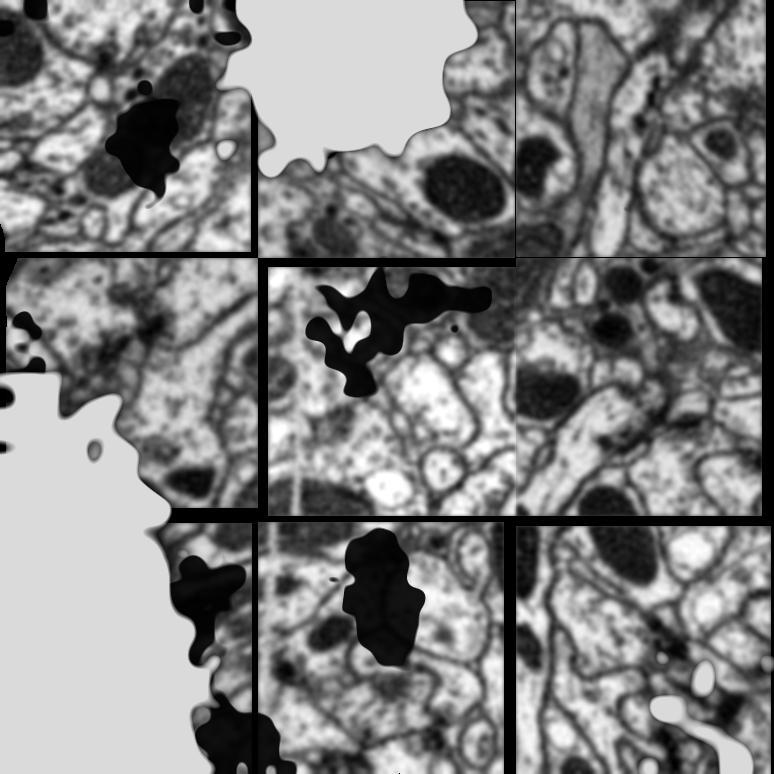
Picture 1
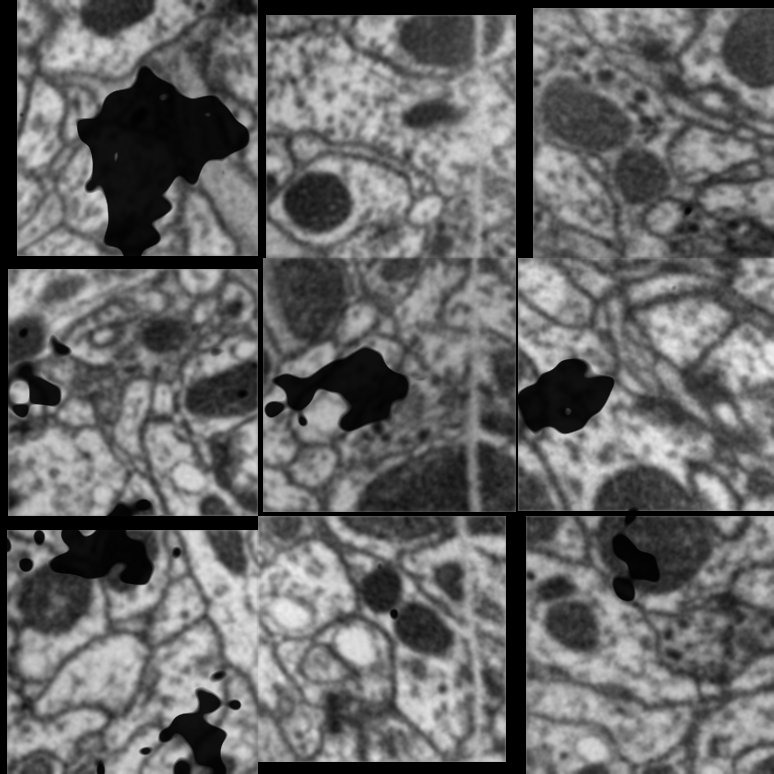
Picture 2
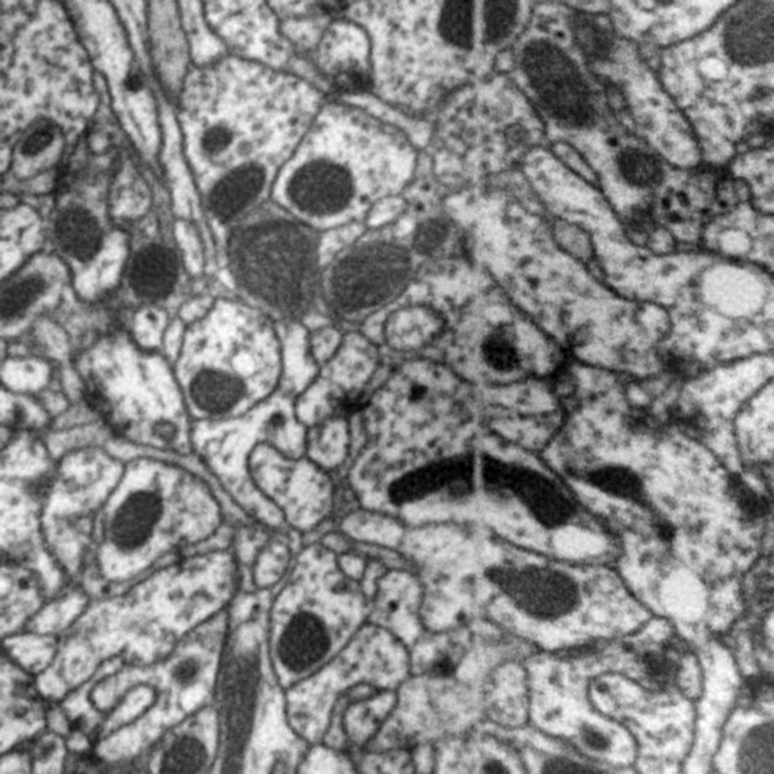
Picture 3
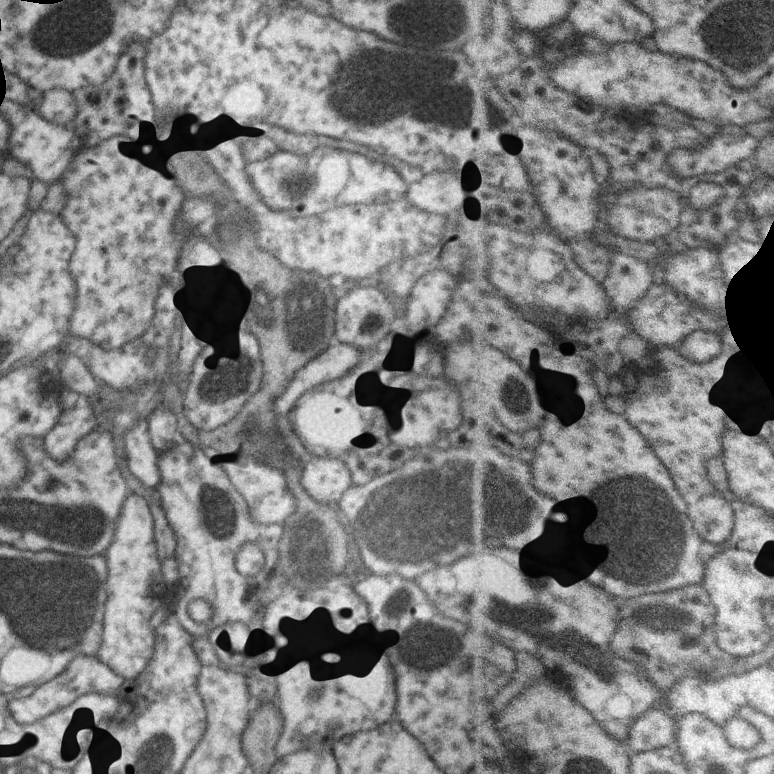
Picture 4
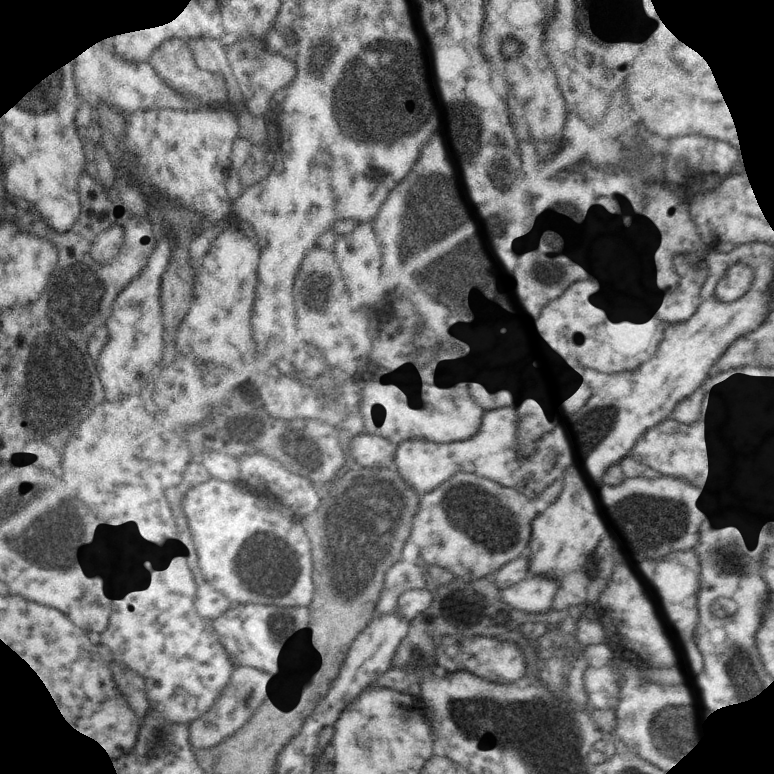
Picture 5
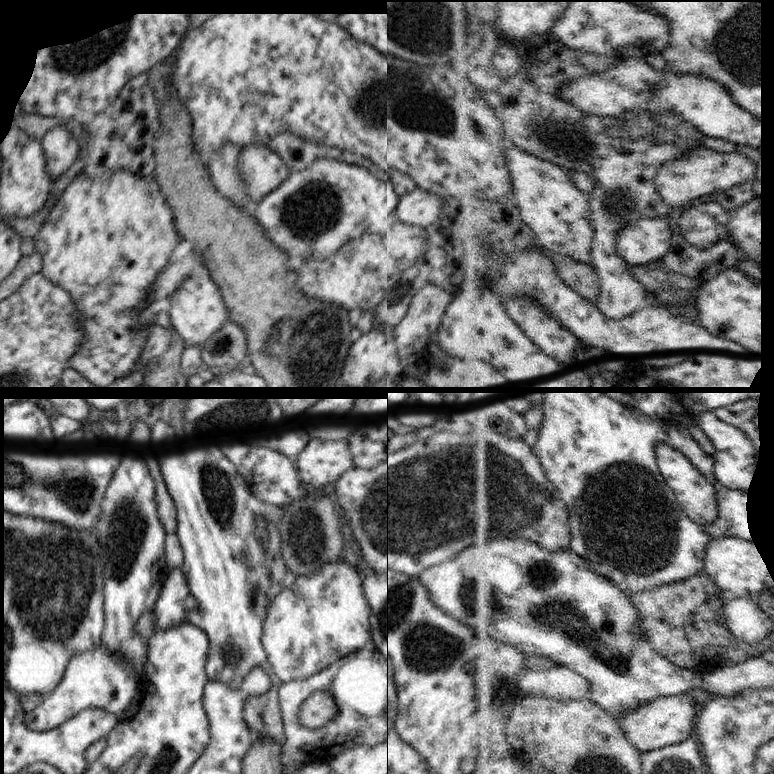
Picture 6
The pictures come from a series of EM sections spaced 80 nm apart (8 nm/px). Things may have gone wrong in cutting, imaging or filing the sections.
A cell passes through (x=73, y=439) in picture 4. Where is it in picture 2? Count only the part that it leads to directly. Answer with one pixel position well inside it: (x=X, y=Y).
(x=77, y=411)

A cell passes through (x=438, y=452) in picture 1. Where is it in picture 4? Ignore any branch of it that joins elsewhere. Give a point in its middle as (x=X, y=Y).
(x=325, y=479)

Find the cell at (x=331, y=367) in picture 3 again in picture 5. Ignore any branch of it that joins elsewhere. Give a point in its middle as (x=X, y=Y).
(x=437, y=412)

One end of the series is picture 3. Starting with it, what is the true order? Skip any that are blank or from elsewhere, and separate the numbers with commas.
3, 1, 5, 2, 6, 4

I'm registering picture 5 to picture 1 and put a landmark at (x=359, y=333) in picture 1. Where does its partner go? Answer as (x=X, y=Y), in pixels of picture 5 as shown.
(x=319, y=392)

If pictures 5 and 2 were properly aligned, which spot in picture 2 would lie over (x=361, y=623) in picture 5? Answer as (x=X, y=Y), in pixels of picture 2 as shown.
(x=231, y=233)

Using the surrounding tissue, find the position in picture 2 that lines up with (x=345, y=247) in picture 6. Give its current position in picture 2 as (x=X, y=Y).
(x=347, y=233)

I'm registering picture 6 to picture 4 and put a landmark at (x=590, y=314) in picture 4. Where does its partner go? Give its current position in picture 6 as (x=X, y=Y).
(x=576, y=332)

